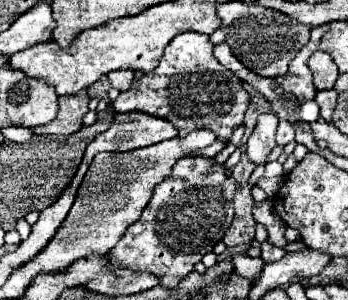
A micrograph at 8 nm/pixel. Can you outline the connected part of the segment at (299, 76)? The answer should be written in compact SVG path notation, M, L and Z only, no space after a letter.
M328 24L324 26L316 26L310 30L310 40L304 48L300 48L300 52L296 54L296 58L290 62L288 72L282 78L276 78L276 82L282 86L284 92L292 92L298 102L306 102L312 100L316 94L316 86L312 84L312 72L308 68L308 58L314 50L318 50L318 42L324 36L324 30L328 30Z

